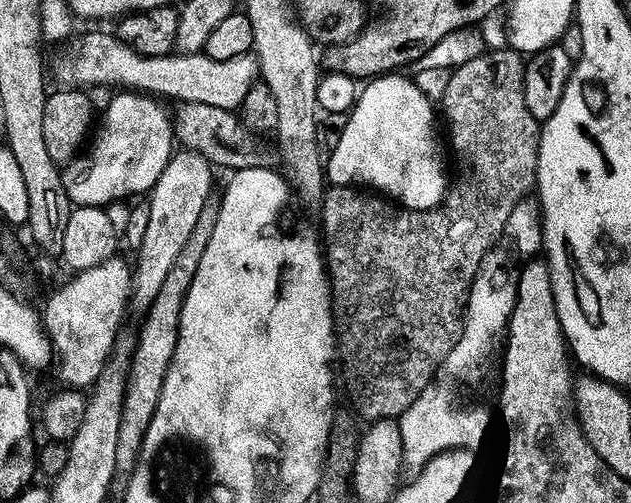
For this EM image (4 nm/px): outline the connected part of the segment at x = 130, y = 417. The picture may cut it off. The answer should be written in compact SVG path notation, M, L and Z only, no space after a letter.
M210 200L199 212L199 224L195 224L195 232L191 232L191 240L183 244L183 252L179 252L179 260L171 264L171 272L167 272L167 280L163 280L163 288L159 296L149 305L144 313L145 323L137 334L137 347L133 350L133 363L127 366L127 389L125 403L121 409L119 436L115 448L115 464L118 475L128 480L137 466L137 458L141 454L141 445L145 439L147 428L154 425L153 413L157 410L157 401L161 398L169 378L169 363L173 361L173 353L177 350L177 325L181 319L181 309L185 303L187 292L191 288L191 280L195 280L195 268L207 248L208 241L215 228L218 203Z

